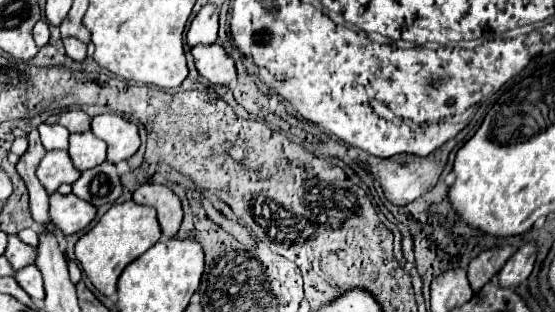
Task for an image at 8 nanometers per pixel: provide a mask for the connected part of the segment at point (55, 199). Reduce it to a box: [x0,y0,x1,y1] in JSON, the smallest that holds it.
[49,194,95,236]

